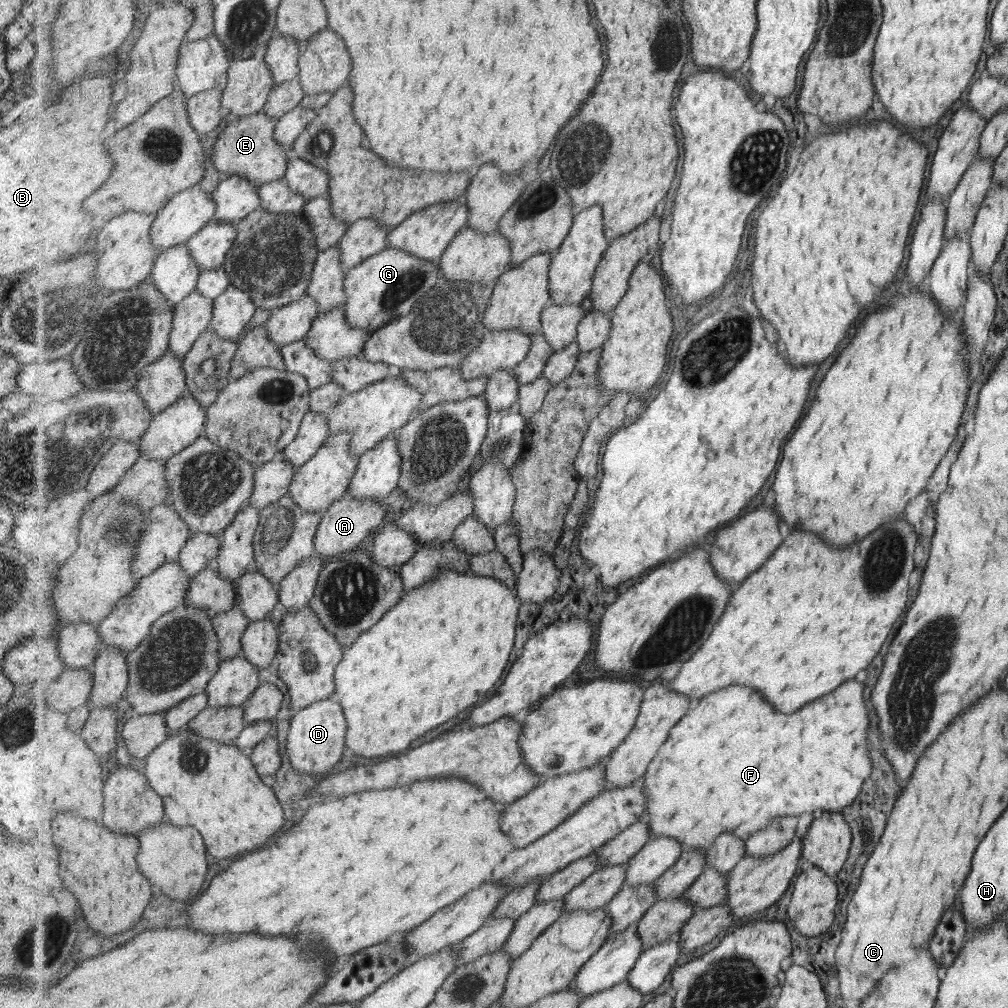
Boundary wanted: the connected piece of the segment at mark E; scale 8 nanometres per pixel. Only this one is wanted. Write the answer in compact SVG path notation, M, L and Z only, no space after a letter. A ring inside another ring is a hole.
M263 111L232 118L230 124L222 127L214 144L211 165L215 171L223 172L228 176L244 176L259 188L267 181L282 179L287 173L287 165L294 157L294 152L293 148L282 145L275 138L277 125L278 120Z

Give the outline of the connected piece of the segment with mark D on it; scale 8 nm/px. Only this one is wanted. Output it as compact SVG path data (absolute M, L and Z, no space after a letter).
M334 697L316 702L293 717L288 736L287 755L301 772L329 772L343 758L348 720L343 705Z

